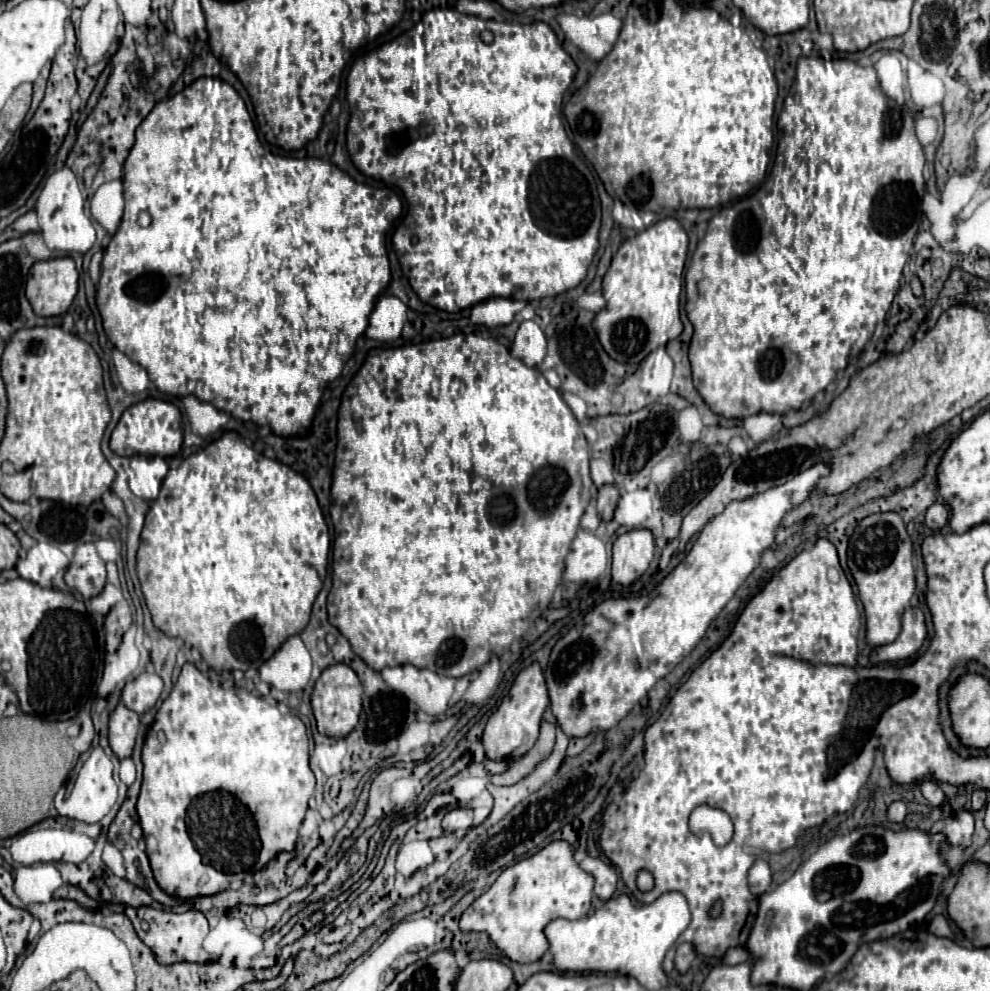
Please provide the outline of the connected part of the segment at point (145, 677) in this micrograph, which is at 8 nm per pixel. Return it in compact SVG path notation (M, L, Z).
M143 672L125 684L121 700L129 710L145 714L155 706L161 692L163 692L163 680L157 674Z

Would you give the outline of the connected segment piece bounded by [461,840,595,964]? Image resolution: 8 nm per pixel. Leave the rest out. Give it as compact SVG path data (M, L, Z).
M555 840L531 858L505 868L493 886L463 912L461 930L487 932L497 948L503 950L513 962L535 962L549 948L545 926L551 920L577 920L587 916L593 900L593 884L595 878L575 862L571 844Z

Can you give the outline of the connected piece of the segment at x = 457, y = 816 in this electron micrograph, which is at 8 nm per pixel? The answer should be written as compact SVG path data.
M455 808L455 810L445 814L443 830L445 832L465 830L465 828L471 828L471 822L473 822L473 810L469 810L469 808Z

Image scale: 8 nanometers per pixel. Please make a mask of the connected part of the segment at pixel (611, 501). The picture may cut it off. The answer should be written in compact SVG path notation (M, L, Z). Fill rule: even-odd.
M611 484L599 488L599 496L597 496L597 512L601 516L601 520L609 522L613 520L613 510L617 506L617 500L619 500L619 490Z

